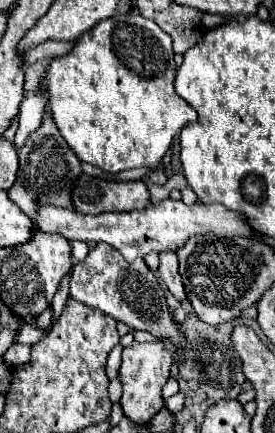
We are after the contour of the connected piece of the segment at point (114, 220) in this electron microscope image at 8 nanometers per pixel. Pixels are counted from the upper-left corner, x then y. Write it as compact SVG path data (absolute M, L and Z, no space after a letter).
M166 199L156 205L146 205L142 211L128 213L100 213L100 215L84 215L72 209L62 209L54 205L42 205L38 209L36 227L44 233L58 233L68 241L86 241L86 243L108 243L116 251L122 253L126 261L134 261L136 257L144 257L150 251L176 251L180 249L188 237L198 233L214 233L218 237L252 237L250 225L234 211L228 211L222 205L204 205L196 201L194 205L184 205L182 201Z

